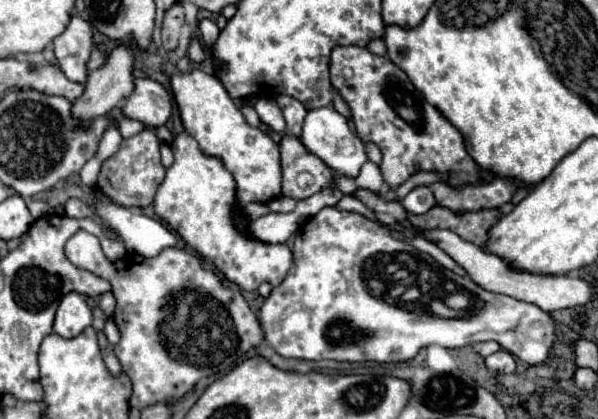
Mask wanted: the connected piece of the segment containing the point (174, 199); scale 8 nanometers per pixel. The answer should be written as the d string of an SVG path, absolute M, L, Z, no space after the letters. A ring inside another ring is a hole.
M179 133L173 143L171 143L175 161L173 165L167 169L167 175L155 195L155 215L161 217L163 221L167 221L171 225L171 229L175 229L181 239L195 249L201 257L205 257L211 265L215 265L225 279L229 279L231 283L239 285L243 291L257 291L257 287L261 283L269 283L271 287L277 287L293 261L293 251L287 245L269 245L263 241L257 241L249 235L247 229L241 229L235 221L239 217L243 217L243 211L237 205L237 197L235 197L235 179L233 175L223 167L223 163L217 157L209 157L205 153L201 153L197 141L189 135L189 133Z

